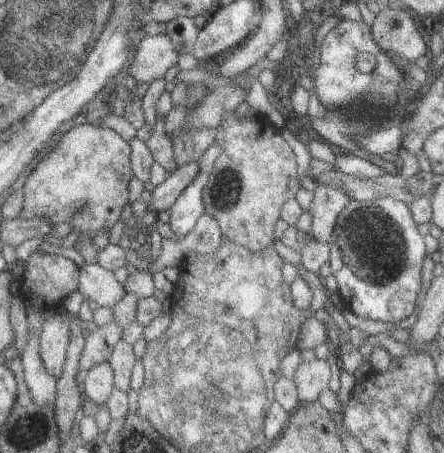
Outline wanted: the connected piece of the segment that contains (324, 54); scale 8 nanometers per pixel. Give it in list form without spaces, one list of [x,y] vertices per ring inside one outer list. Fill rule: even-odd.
[[[340,19],[335,28],[331,28],[319,46],[319,64],[313,72],[313,81],[317,100],[324,108],[351,108],[356,101],[383,115],[394,106],[396,93],[400,90],[400,83],[404,80],[402,71],[398,70],[386,54],[381,51],[371,39],[370,28],[362,21]],[[367,53],[375,57],[376,65],[368,74],[361,74],[355,70],[356,56]]]

